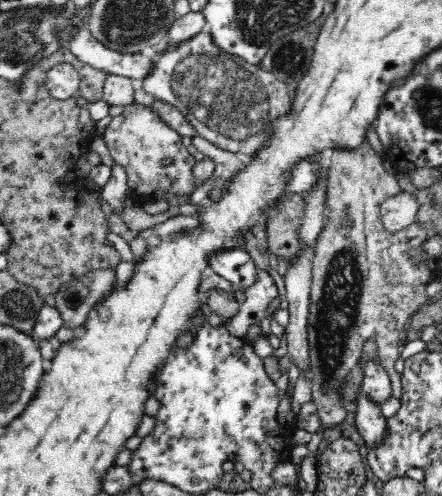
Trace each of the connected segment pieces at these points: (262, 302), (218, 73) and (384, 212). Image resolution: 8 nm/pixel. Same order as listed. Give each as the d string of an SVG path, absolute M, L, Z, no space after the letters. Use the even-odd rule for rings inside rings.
M257 270L255 282L245 289L246 300L239 306L239 311L227 326L232 336L242 337L252 324L260 324L266 316L267 308L277 302L278 291L275 281L266 270Z
M198 33L181 42L177 47L167 51L160 50L159 55L154 59L152 72L140 82L139 86L156 99L178 107L200 137L209 140L219 149L230 151L249 161L255 159L262 152L262 148L268 146L270 138L274 136L275 122L287 115L293 105L293 96L291 91L286 90L286 84L260 68L249 65L242 57L220 51L212 43L210 33Z
M406 191L388 198L380 206L382 227L386 233L402 233L402 229L416 221L418 215L417 199Z

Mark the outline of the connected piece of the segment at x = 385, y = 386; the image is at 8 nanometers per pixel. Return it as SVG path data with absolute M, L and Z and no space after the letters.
M363 357L359 361L362 367L362 382L360 382L361 392L367 394L374 402L382 402L392 396L390 379L386 369L376 358Z

